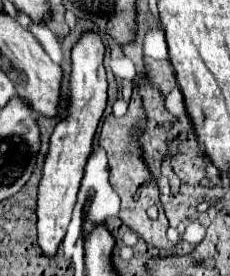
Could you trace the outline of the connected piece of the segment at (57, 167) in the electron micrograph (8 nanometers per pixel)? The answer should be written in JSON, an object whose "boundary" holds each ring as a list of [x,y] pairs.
{"boundary":[[[85,32],[73,48],[69,110],[51,134],[49,152],[45,156],[45,166],[43,166],[43,176],[39,182],[37,230],[39,230],[39,246],[47,256],[55,256],[61,240],[65,238],[65,232],[71,220],[71,210],[77,200],[79,182],[83,178],[83,168],[91,154],[93,136],[97,132],[99,120],[107,104],[107,80],[105,80],[103,56],[105,56],[105,46],[95,32]]]}

